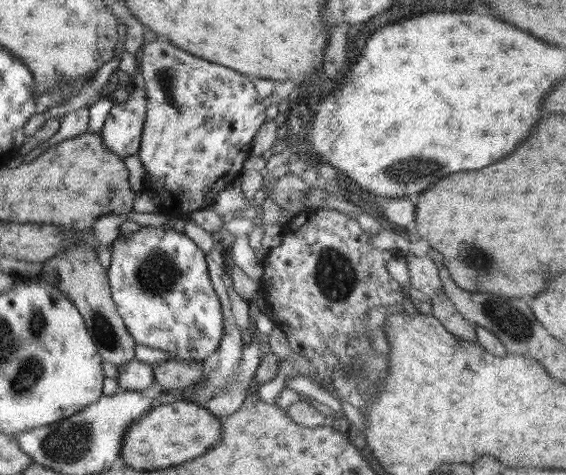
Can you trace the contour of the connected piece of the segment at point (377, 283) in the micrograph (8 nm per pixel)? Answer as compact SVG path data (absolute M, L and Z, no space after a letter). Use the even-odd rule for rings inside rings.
M303 209L303 211L297 213L289 222L283 227L281 244L275 248L266 251L266 255L263 257L263 277L261 283L258 284L258 293L263 297L266 303L267 309L272 309L273 317L275 317L274 324L278 326L283 333L287 336L287 341L291 350L293 350L296 355L302 356L310 363L310 367L315 370L315 381L317 385L325 384L323 389L327 389L328 385L331 384L337 391L341 400L351 403L353 407L357 407L361 413L366 412L366 407L368 406L368 401L371 401L371 396L369 396L369 391L371 387L377 387L381 385L382 379L386 376L386 369L389 368L389 353L379 354L376 353L374 347L372 346L372 331L367 329L366 325L366 315L367 311L371 307L379 307L380 305L392 306L399 301L403 301L405 297L404 290L399 286L399 283L387 272L385 267L386 263L393 257L390 251L385 251L384 249L379 249L370 244L369 234L359 225L359 222L346 215L345 213L339 212L338 210L329 209ZM358 366L363 368L361 375L357 376L355 380L347 380L345 377L345 371L349 368Z

